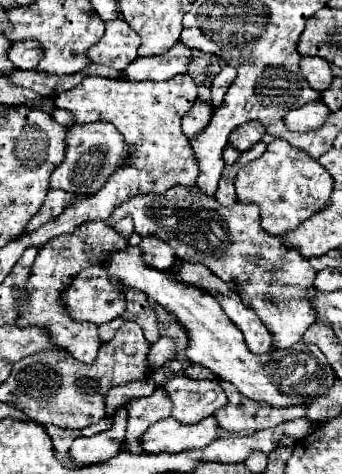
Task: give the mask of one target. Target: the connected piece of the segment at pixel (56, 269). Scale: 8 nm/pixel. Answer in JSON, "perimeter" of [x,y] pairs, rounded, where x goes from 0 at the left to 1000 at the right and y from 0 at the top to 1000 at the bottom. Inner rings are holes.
{"perimeter":[[[304,466],[246,470],[211,496],[175,496],[175,500],[158,500],[146,513],[135,513],[99,546],[88,589],[76,597],[76,627],[58,639],[47,690],[135,694],[158,728],[170,728],[175,736],[193,736],[205,749],[216,749],[240,766],[269,766],[298,728],[287,715],[287,690],[257,677],[228,681],[205,673],[205,665],[193,665],[193,648],[170,639],[170,622],[181,622],[181,605],[193,605],[193,597],[216,589],[216,580],[228,580],[240,568],[263,559],[292,559],[310,546],[310,538],[322,538],[327,525],[351,525],[351,521],[374,521],[374,508],[357,504],[357,496],[345,496]]]}

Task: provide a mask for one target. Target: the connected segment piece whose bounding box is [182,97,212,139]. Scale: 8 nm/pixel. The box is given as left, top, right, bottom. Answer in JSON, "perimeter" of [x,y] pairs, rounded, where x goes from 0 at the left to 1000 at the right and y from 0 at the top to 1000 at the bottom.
{"perimeter":[[[585,205],[567,213],[567,226],[538,243],[532,251],[532,276],[538,285],[556,293],[567,289],[585,272],[596,272],[608,264],[608,255],[620,251],[620,226],[602,222]]]}

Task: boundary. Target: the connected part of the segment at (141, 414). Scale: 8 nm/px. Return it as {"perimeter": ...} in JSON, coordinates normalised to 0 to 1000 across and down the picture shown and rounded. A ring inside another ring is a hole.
{"perimeter":[[[456,821],[439,838],[409,838],[380,846],[374,867],[374,901],[368,901],[368,939],[380,956],[415,956],[404,935],[409,918],[450,897],[456,888],[497,880],[497,838],[480,821]]]}

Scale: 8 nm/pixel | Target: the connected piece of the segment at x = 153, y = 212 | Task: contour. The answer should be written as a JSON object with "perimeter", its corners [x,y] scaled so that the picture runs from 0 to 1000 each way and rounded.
{"perimeter":[[[567,395],[561,420],[450,407],[398,411],[351,441],[368,441],[392,462],[392,487],[415,500],[462,496],[497,513],[520,546],[591,555],[655,597],[702,605],[684,614],[743,652],[784,698],[795,698],[801,736],[848,736],[918,681],[918,656],[906,652],[906,622],[895,622],[895,614],[918,601],[924,572],[865,525],[842,525],[819,500],[766,487],[754,462],[760,441],[749,432],[708,432],[690,424],[655,437]]]}

